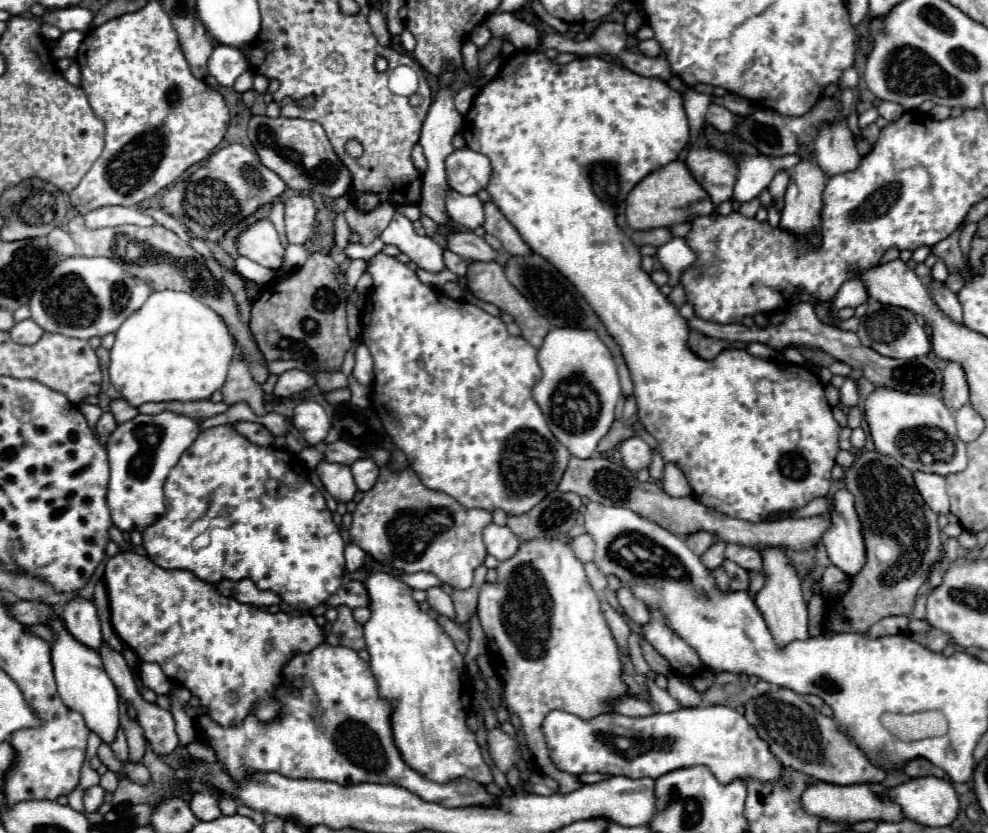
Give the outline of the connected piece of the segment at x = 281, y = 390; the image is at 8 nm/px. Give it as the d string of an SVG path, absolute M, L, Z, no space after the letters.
M294 368L294 370L280 374L280 378L274 386L274 394L278 398L290 398L290 396L296 396L296 394L310 390L314 384L316 384L316 380L308 372Z

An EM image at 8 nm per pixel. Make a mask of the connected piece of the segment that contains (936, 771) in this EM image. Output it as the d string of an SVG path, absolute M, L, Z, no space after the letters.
M916 758L909 761L905 767L904 772L909 778L918 778L927 775L933 775L937 778L942 778L946 776L945 772L931 764L929 761L923 758Z

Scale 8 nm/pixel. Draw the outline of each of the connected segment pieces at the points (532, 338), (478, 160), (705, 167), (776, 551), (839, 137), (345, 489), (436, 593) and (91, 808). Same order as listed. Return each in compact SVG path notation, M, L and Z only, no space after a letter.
M472 262L468 266L468 288L484 302L490 302L494 306L498 306L502 312L510 314L514 318L514 322L518 324L522 338L526 338L532 346L540 348L544 336L550 330L550 322L546 322L546 318L542 318L542 314L538 314L530 302L526 302L526 298L522 298L522 294L518 294L518 290L514 290L514 286L510 286L510 282L506 282L506 274L504 268L496 262Z
M470 148L454 150L446 158L448 184L460 194L478 194L490 182L492 166L484 154L478 154Z
M692 146L686 156L686 166L696 182L710 194L714 206L732 198L738 168L728 154L710 146Z
M768 548L760 552L764 558L764 576L766 584L764 588L756 594L756 606L762 612L768 630L772 632L778 648L788 646L794 640L806 640L810 638L808 634L808 606L802 598L800 590L800 580L796 576L796 570L788 564L786 552L782 548Z
M836 120L832 126L826 126L814 140L814 150L814 164L826 174L826 178L856 170L862 162L846 120Z
M320 462L316 468L316 474L320 476L324 488L332 494L336 502L350 502L356 494L356 484L352 478L352 472L348 466L334 464L334 462Z
M428 588L426 590L426 602L430 604L430 608L434 608L438 614L444 614L448 618L454 618L454 606L450 596L442 590L442 588Z
M92 786L90 790L86 790L84 794L84 806L86 806L86 812L92 814L96 812L102 804L104 804L104 788L102 786Z

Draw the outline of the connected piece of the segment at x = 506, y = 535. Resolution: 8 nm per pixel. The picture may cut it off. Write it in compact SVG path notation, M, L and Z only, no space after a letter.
M490 524L484 530L484 544L488 548L488 554L492 554L496 560L504 562L506 558L512 558L518 552L518 538L510 532L506 526Z

